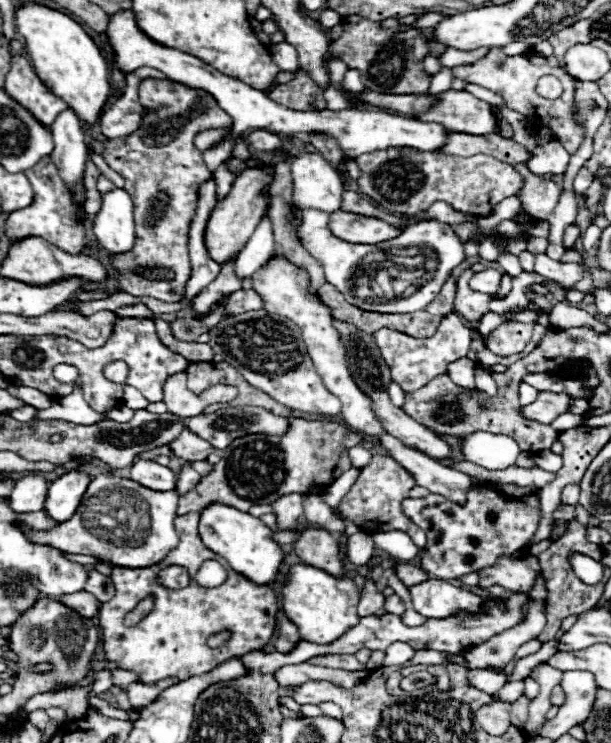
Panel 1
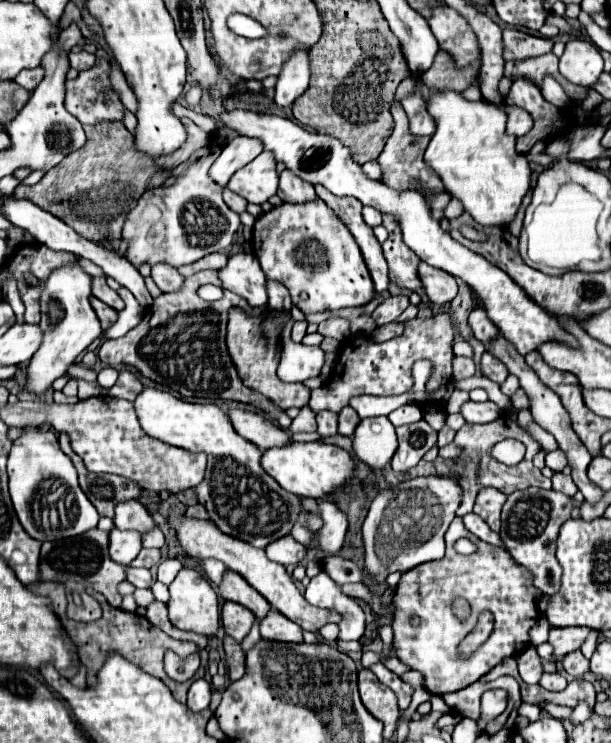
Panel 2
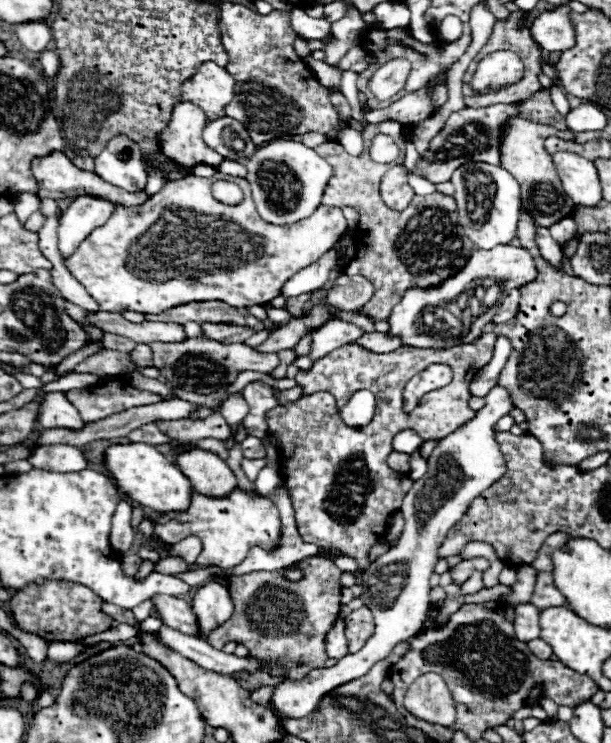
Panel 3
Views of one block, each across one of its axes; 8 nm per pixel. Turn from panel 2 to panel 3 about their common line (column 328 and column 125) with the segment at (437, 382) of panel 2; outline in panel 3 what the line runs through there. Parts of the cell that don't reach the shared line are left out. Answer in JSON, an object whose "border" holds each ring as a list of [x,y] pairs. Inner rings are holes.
{"border":[[[116,376],[108,380],[108,386],[102,390],[72,390],[68,392],[68,400],[76,406],[84,422],[96,422],[116,412],[160,402],[160,396],[146,390],[136,390],[126,382],[126,378]]]}

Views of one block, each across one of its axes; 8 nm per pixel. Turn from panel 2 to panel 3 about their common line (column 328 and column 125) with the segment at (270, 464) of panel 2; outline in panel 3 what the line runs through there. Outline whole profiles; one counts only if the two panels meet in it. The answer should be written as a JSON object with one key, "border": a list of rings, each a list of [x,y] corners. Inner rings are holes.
{"border":[[[114,444],[106,450],[106,466],[120,486],[120,492],[126,494],[130,500],[150,506],[156,512],[184,512],[190,506],[192,484],[190,480],[178,470],[178,466],[158,452],[150,444]]]}

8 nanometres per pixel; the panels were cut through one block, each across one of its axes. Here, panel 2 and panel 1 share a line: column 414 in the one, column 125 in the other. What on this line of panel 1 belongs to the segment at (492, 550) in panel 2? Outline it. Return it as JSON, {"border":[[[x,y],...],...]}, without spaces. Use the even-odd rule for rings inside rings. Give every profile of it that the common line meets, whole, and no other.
{"border":[[[200,512],[184,514],[174,520],[180,542],[176,550],[172,550],[172,554],[164,558],[164,562],[158,562],[156,566],[148,566],[144,570],[122,566],[112,568],[110,578],[114,582],[116,594],[110,602],[102,602],[98,610],[104,660],[118,664],[118,668],[122,670],[134,672],[142,684],[156,684],[164,678],[178,678],[182,682],[192,676],[208,674],[218,664],[230,658],[244,656],[252,650],[264,650],[274,634],[278,596],[268,586],[256,586],[242,574],[236,574],[224,558],[210,552],[198,534],[198,522]],[[206,560],[216,560],[226,568],[228,578],[222,586],[204,588],[196,582],[196,574]],[[170,564],[180,564],[188,570],[190,584],[186,588],[170,590],[156,584],[158,570]],[[144,598],[152,598],[152,612],[146,614],[136,626],[124,626],[124,616],[132,612]],[[222,630],[228,630],[230,638],[222,646],[210,648],[208,638]]]}

